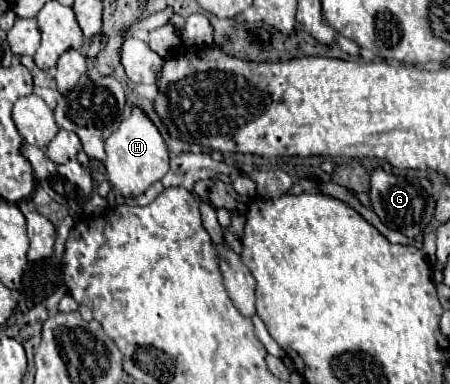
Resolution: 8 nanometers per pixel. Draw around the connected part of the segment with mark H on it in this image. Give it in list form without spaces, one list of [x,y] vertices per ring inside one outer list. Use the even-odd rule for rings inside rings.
[[[132,109],[132,113],[120,123],[118,131],[114,131],[106,141],[106,175],[112,185],[112,191],[122,197],[138,197],[152,183],[160,181],[164,173],[168,173],[168,149],[154,127],[154,123],[140,111]]]

